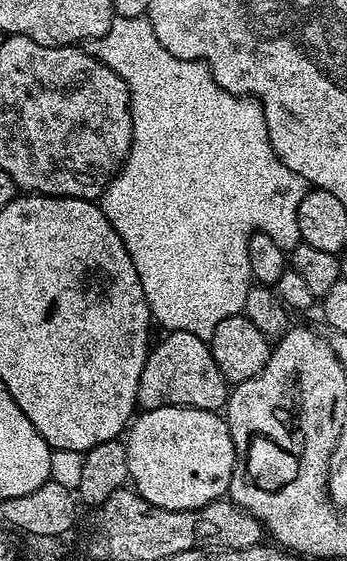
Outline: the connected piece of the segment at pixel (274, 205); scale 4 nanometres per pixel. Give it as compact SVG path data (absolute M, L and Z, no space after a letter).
M146 16L142 17L115 17L112 26L109 27L103 37L92 40L89 52L96 57L105 67L117 71L123 82L127 84L127 90L131 96L131 118L133 119L133 139L129 155L123 160L123 166L107 184L101 198L101 208L105 219L113 223L117 235L121 235L121 243L125 243L125 251L129 251L129 259L133 259L133 267L137 267L137 279L141 279L141 287L145 291L147 306L151 308L152 318L164 325L167 331L189 331L193 335L210 339L217 323L221 319L238 317L243 313L245 299L253 288L251 280L251 268L249 267L249 255L247 244L252 235L264 233L277 243L285 251L290 251L300 244L299 228L297 227L297 207L301 199L309 192L309 186L301 175L289 171L279 162L279 156L273 151L271 140L267 134L267 124L263 114L263 106L250 97L236 97L235 94L225 91L215 81L215 76L202 61L190 61L189 59L177 59L177 55L169 55L165 47L157 39L151 22Z

